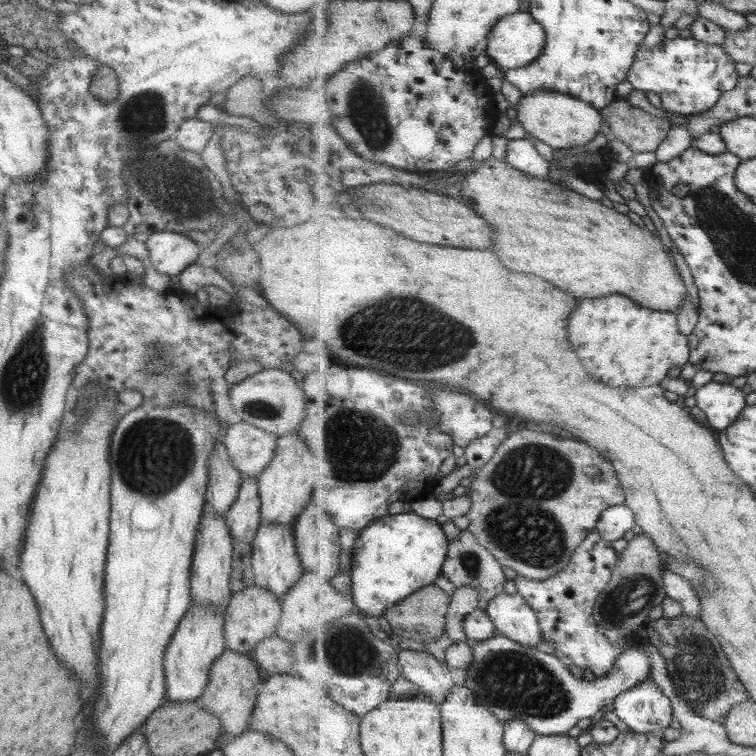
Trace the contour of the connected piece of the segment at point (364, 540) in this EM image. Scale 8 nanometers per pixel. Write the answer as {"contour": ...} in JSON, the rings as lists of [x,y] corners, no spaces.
{"contour":[[[415,512],[388,515],[374,521],[348,543],[347,568],[352,574],[353,600],[357,610],[366,616],[381,618],[382,613],[398,602],[414,595],[415,592],[430,585],[443,576],[450,540],[437,520],[423,518]]]}

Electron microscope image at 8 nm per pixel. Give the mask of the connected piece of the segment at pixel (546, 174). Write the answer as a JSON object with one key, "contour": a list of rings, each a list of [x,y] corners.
{"contour":[[[511,139],[507,144],[505,160],[520,172],[540,180],[548,180],[553,172],[551,162],[545,160],[526,139]]]}

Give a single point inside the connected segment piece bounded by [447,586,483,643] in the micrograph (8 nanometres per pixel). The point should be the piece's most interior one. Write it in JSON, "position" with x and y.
{"position":[466,599]}

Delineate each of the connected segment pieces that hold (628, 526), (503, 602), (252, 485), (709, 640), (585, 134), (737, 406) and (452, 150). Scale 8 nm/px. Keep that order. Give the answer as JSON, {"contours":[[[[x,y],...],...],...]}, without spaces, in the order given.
{"contours":[[[[626,504],[612,506],[603,512],[596,530],[608,543],[623,539],[623,536],[636,526],[636,517]]],[[[519,593],[501,594],[491,600],[485,610],[495,623],[499,634],[526,647],[543,642],[538,613]]],[[[256,477],[241,478],[237,498],[223,518],[232,539],[244,540],[249,544],[252,542],[262,522]]],[[[682,614],[679,617],[661,617],[659,620],[649,620],[645,627],[647,638],[667,660],[667,669],[675,683],[677,695],[699,716],[725,724],[733,706],[751,700],[718,637],[700,616]]],[[[539,90],[522,95],[516,104],[517,119],[525,131],[553,149],[569,149],[589,144],[603,128],[602,113],[593,105],[563,92]]],[[[710,380],[696,389],[693,395],[710,426],[717,431],[725,430],[737,422],[747,407],[745,392],[730,385],[728,381],[719,383]]],[[[401,37],[399,41],[392,42],[384,50],[373,52],[370,56],[363,59],[348,63],[347,67],[338,74],[331,76],[329,79],[321,82],[313,81],[313,89],[319,92],[325,91],[331,111],[330,123],[336,128],[337,132],[349,143],[351,150],[363,156],[365,160],[373,160],[379,164],[389,165],[398,169],[403,169],[413,173],[427,174],[434,173],[437,170],[447,170],[454,168],[459,162],[471,159],[475,146],[485,138],[491,135],[495,122],[500,112],[493,109],[493,92],[487,86],[485,80],[478,76],[474,71],[458,69],[455,64],[448,58],[447,54],[430,50],[426,46],[426,41],[421,37]]]]}

